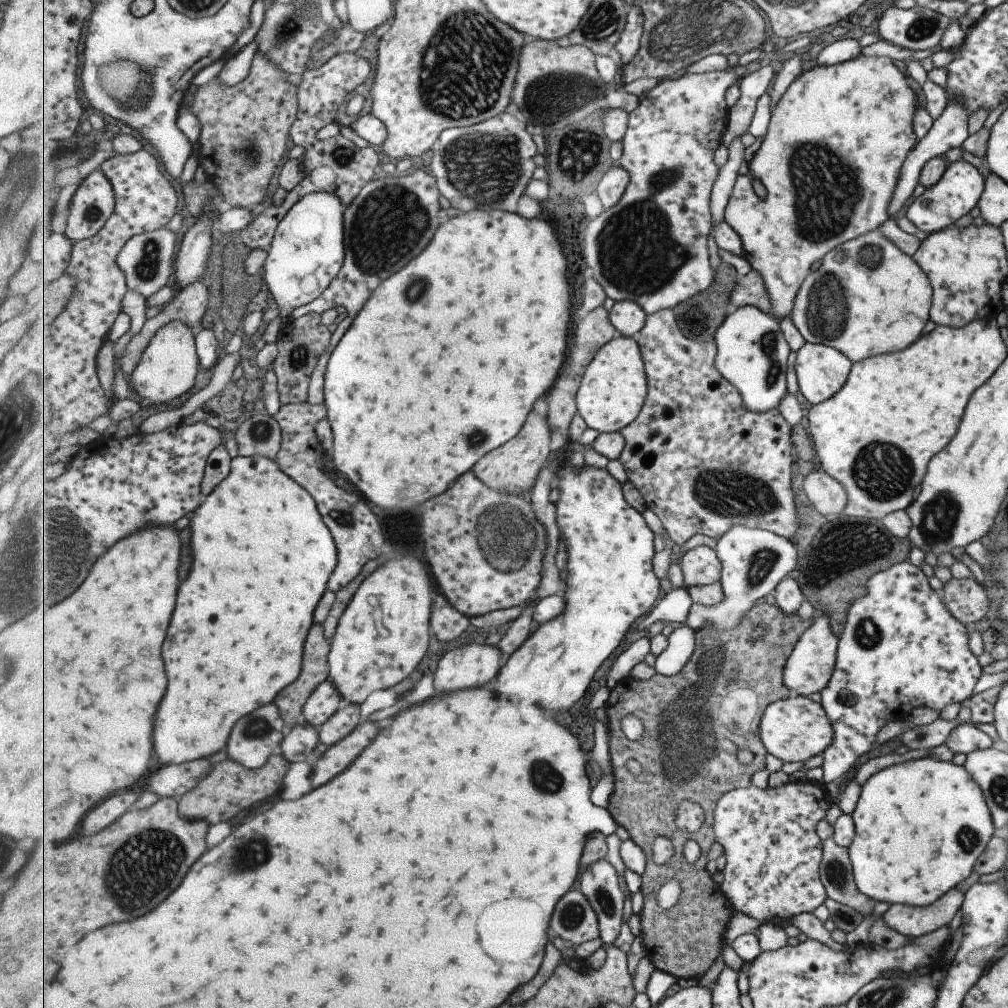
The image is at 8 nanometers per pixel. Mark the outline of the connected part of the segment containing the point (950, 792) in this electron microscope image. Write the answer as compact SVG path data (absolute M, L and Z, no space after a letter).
M929 756L892 764L872 774L860 786L860 793L851 815L852 821L855 823L855 836L847 850L855 886L860 893L869 897L873 902L889 902L890 905L906 904L922 907L937 900L943 893L955 887L957 882L965 880L971 874L973 862L983 852L983 848L985 848L985 844L992 837L994 829L988 806L983 798L983 793L979 785L969 776L969 773L963 766L953 764L952 761L945 762Z

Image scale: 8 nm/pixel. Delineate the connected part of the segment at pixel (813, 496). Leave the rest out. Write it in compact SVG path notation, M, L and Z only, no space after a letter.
M819 469L804 476L803 492L814 506L815 510L823 516L841 516L845 509L845 490L837 479L829 476Z

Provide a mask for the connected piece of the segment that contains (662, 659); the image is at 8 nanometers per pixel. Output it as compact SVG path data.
M688 625L675 629L669 636L669 646L663 654L656 656L655 670L657 673L672 677L683 670L693 652L695 652L695 638L693 628Z

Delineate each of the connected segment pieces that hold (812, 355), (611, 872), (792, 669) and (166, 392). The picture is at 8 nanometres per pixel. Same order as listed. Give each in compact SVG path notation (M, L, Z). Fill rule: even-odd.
M803 342L795 366L800 393L811 405L827 401L844 386L851 366L833 347Z
M604 859L597 861L582 872L577 887L585 893L589 902L592 903L592 907L596 910L600 919L600 938L607 944L615 944L623 931L624 902L626 901L626 895L621 890L621 880L619 880L619 874L617 874L615 866Z
M816 611L811 618L810 625L801 633L801 638L795 645L788 664L784 668L785 684L799 695L809 696L813 692L820 692L827 684L831 672L833 672L833 660L835 660L835 646L837 638L833 634L830 622L825 614Z
M174 320L165 325L151 339L141 362L130 377L134 392L152 403L163 404L187 394L197 380L201 367L196 349L196 330L182 320Z

